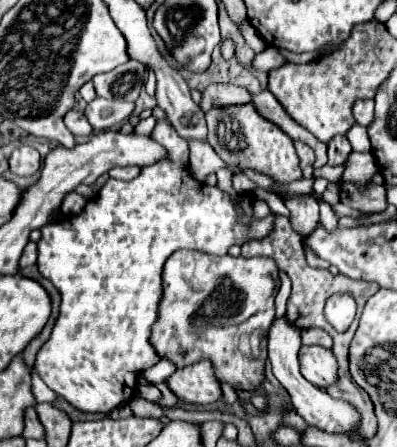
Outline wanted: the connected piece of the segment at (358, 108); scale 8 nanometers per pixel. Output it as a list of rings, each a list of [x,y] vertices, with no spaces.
[[[374,99],[354,101],[352,115],[354,115],[354,119],[356,119],[358,125],[368,127],[368,123],[372,123],[372,117],[374,117]]]

